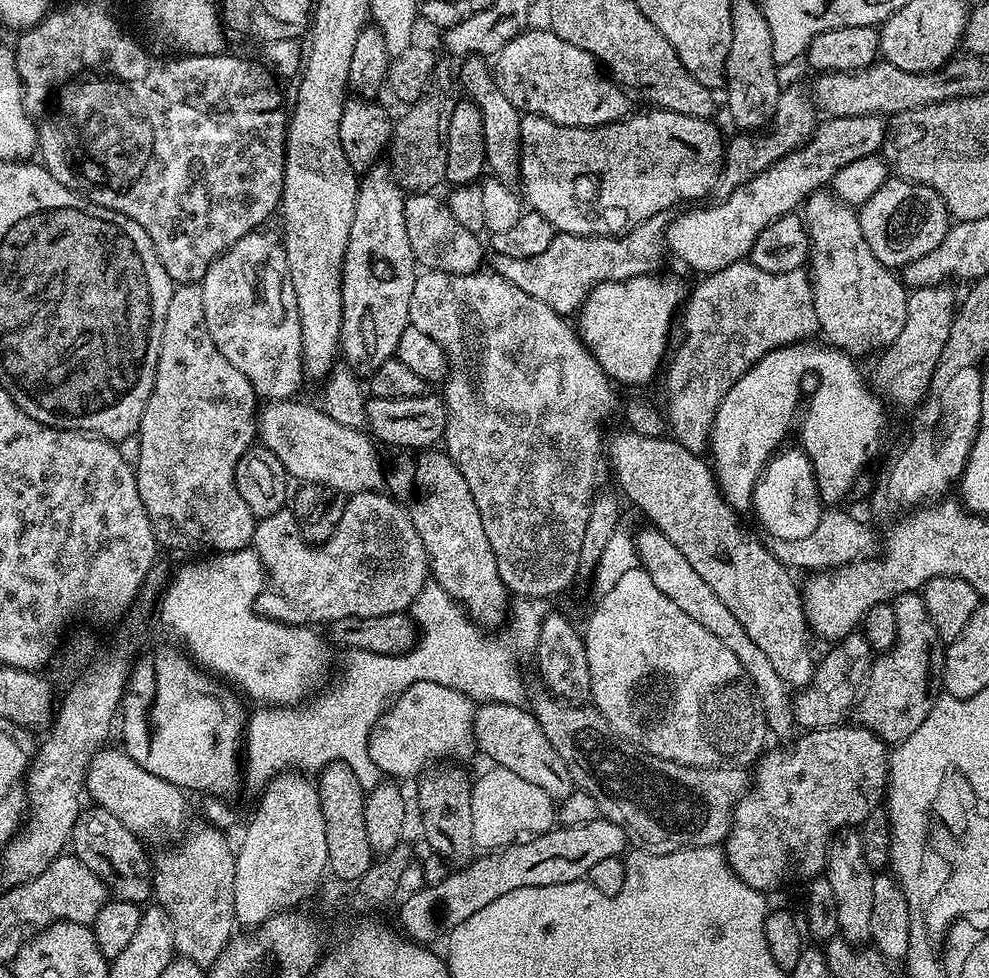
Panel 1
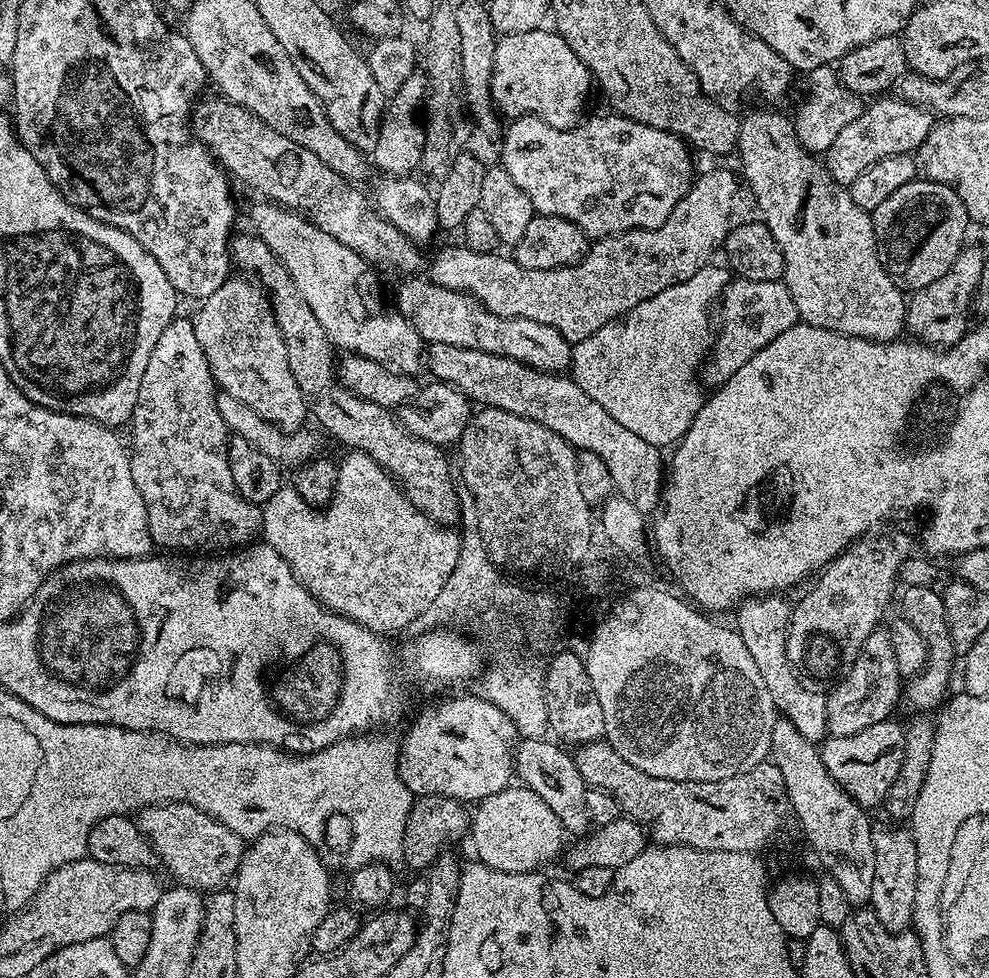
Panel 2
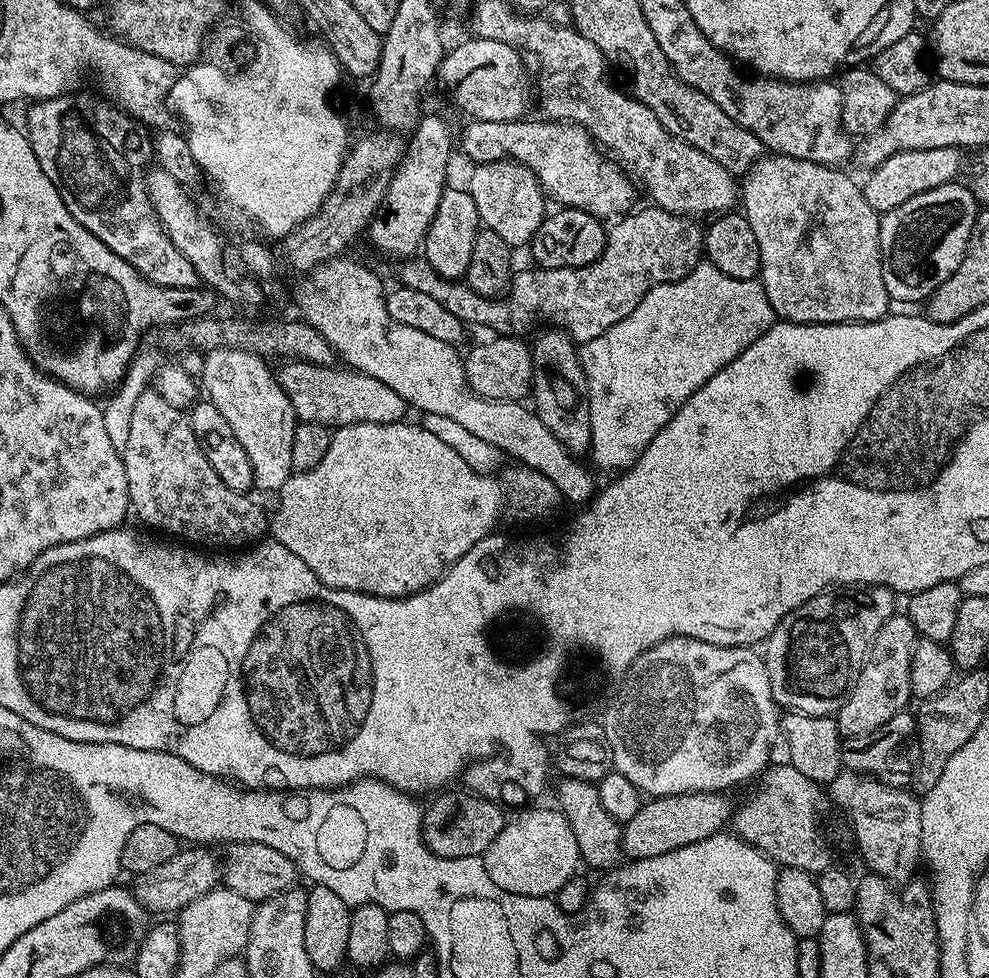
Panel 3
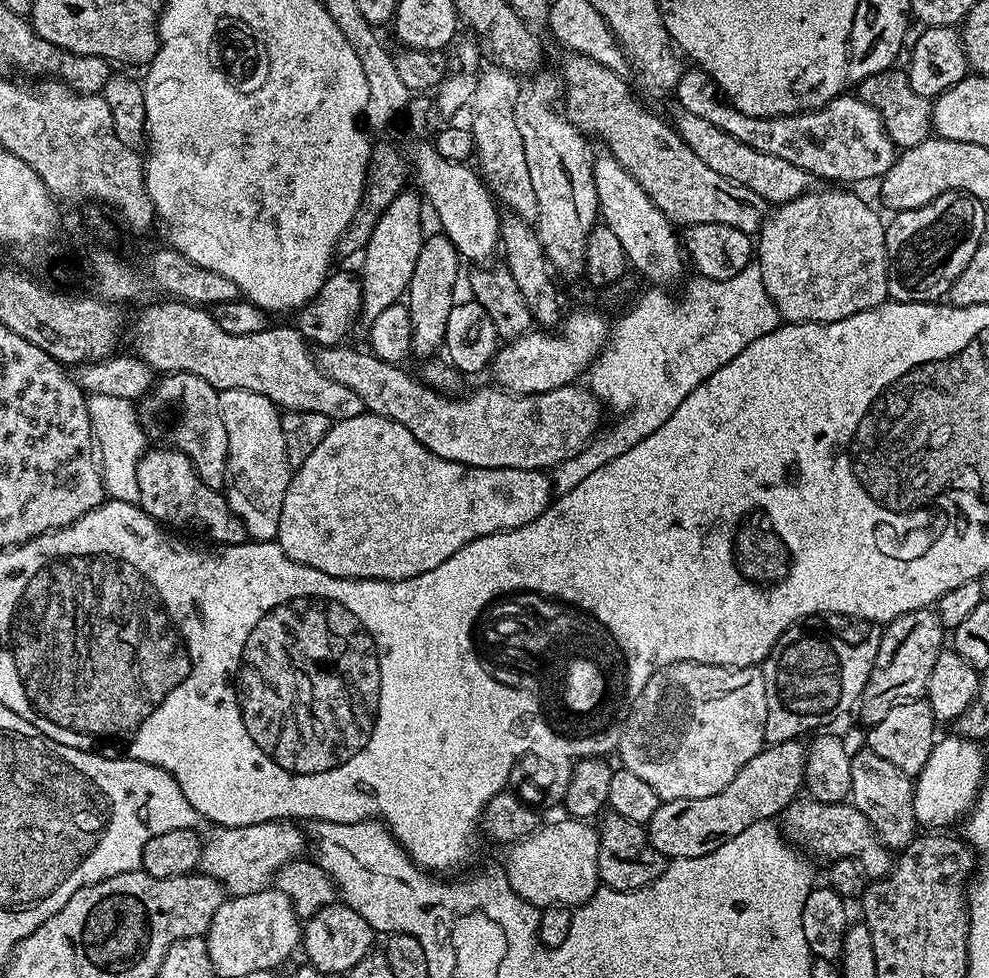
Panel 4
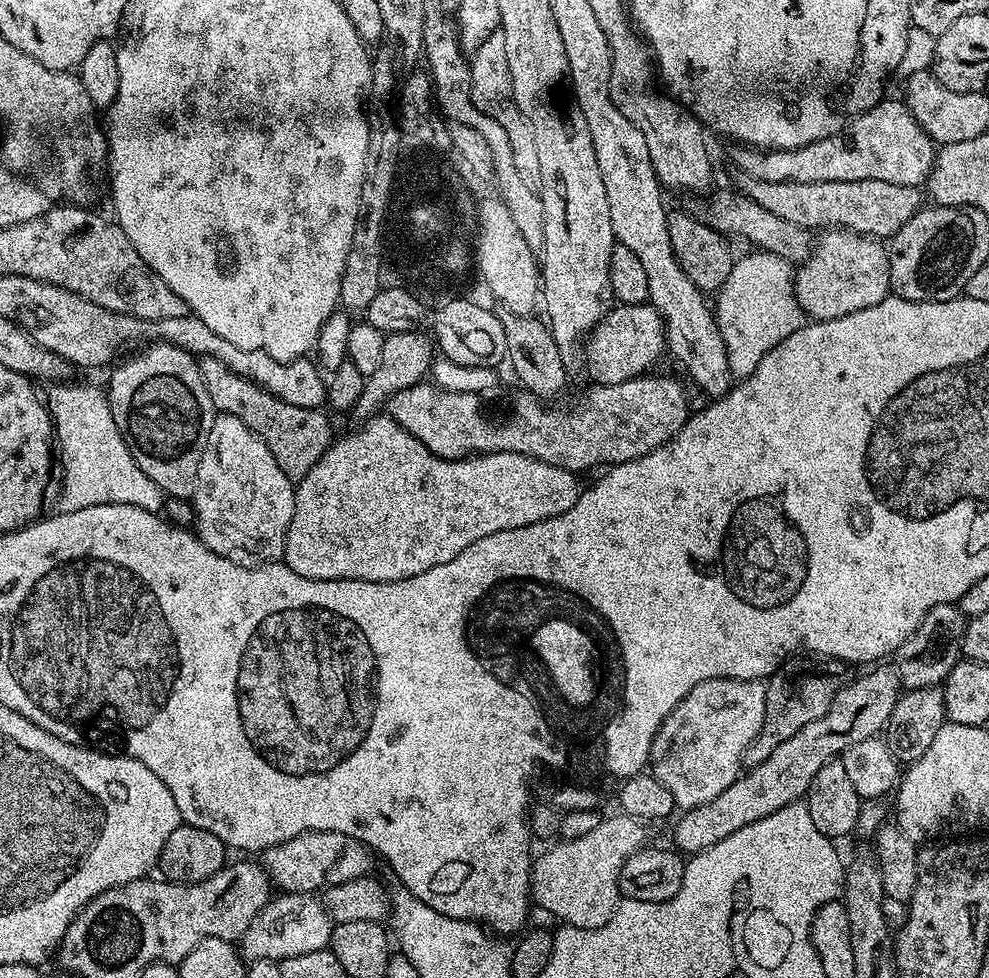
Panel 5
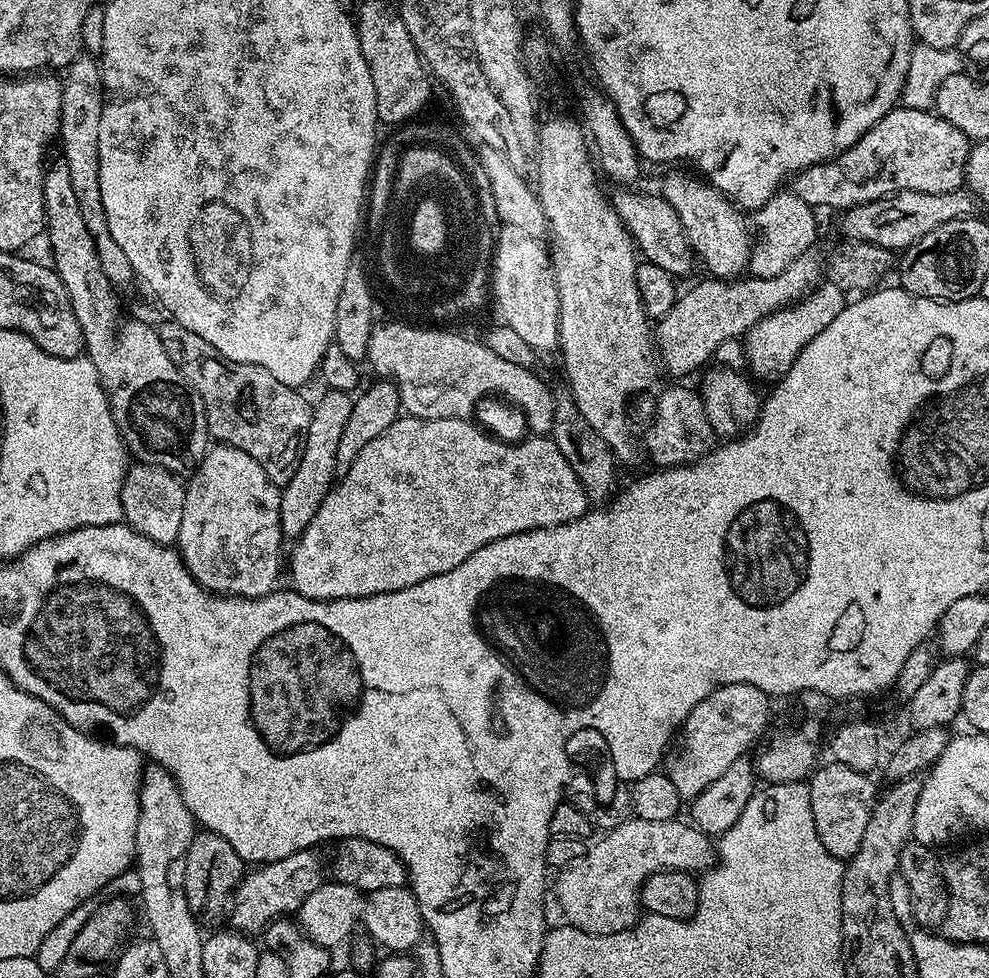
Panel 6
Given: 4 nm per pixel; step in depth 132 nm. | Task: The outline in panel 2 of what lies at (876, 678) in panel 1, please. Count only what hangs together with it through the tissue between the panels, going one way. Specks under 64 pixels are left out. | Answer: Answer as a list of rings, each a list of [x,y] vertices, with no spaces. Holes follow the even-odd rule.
[[[910,585],[899,593],[898,604],[899,600],[900,608],[904,611],[901,612],[903,619],[908,620],[910,626],[914,626],[914,630],[918,630],[918,634],[922,634],[922,638],[928,643],[928,660],[925,661],[921,671],[903,685],[902,700],[904,704],[908,703],[913,708],[911,710],[913,713],[928,714],[945,703],[949,695],[948,679],[952,676],[954,649],[950,642],[950,630],[946,622],[944,597],[935,587]]]

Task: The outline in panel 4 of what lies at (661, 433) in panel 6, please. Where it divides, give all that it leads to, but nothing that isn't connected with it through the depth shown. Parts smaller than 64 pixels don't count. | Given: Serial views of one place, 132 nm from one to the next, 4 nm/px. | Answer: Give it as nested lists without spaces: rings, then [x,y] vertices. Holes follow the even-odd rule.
[[[347,343],[330,344],[315,349],[314,359],[318,367],[334,382],[342,382],[362,398],[365,409],[373,416],[390,418],[398,422],[398,426],[406,426],[426,450],[438,454],[438,458],[446,458],[450,462],[462,462],[475,468],[513,468],[514,470],[530,470],[538,472],[551,470],[557,464],[574,458],[592,441],[593,436],[601,431],[600,412],[602,405],[591,390],[576,384],[567,384],[558,390],[546,390],[542,394],[526,394],[518,396],[514,392],[505,392],[499,386],[480,388],[469,396],[456,396],[441,392],[439,388],[424,383],[419,375],[411,376],[400,364],[391,364],[378,358],[370,350],[361,350]]]

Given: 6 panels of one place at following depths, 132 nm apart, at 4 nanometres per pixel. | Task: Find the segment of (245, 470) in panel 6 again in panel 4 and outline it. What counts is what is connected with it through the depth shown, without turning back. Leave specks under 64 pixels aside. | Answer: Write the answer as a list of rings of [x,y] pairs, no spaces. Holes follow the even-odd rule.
[[[237,388],[220,393],[220,409],[228,443],[228,505],[243,522],[253,541],[275,541],[282,502],[288,493],[294,471],[286,458],[286,438],[282,434],[280,421],[281,409],[262,394]]]

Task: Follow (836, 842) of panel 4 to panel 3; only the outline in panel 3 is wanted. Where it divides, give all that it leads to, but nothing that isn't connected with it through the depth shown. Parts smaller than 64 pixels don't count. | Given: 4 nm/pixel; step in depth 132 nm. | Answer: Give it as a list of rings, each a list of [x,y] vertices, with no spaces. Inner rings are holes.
[[[769,763],[760,773],[756,793],[733,811],[731,831],[781,869],[796,867],[811,874],[822,873],[833,867],[834,860],[820,825],[821,785],[806,778],[806,774],[799,772],[793,764],[776,763]]]

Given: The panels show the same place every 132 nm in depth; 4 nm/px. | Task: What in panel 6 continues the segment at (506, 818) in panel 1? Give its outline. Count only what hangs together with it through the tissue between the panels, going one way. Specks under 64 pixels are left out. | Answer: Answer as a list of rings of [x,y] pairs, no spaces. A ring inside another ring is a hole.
[[[631,818],[625,824],[617,823],[596,845],[589,847],[578,858],[578,862],[570,862],[570,866],[559,869],[556,880],[556,900],[564,911],[569,925],[592,936],[618,934],[627,928],[633,928],[642,915],[640,888],[656,872],[687,872],[703,874],[716,863],[718,848],[710,837],[691,822],[683,819],[667,820],[666,822],[650,822],[639,818]]]

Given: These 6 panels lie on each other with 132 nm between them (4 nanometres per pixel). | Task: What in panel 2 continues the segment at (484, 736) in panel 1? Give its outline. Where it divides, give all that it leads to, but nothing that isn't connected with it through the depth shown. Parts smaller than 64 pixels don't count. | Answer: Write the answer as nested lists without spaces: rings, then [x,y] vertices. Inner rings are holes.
[[[548,738],[521,739],[514,749],[514,772],[517,777],[520,775],[519,783],[523,787],[534,790],[534,794],[538,794],[538,798],[542,798],[542,802],[554,810],[565,833],[584,834],[590,828],[586,810],[586,785],[582,774],[578,774],[575,759],[569,753],[567,756],[563,750],[565,751],[559,743]]]

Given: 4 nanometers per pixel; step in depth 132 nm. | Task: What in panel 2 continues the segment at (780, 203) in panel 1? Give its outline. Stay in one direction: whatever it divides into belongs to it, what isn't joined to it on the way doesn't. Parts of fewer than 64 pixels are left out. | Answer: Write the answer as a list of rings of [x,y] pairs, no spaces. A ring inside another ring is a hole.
[[[888,98],[873,99],[864,112],[854,118],[854,122],[842,126],[838,138],[834,138],[828,151],[823,153],[822,163],[838,183],[845,186],[852,184],[854,178],[862,174],[862,170],[866,170],[874,162],[880,162],[882,158],[915,153],[926,134],[930,134],[934,123],[933,113],[899,98],[884,99]]]

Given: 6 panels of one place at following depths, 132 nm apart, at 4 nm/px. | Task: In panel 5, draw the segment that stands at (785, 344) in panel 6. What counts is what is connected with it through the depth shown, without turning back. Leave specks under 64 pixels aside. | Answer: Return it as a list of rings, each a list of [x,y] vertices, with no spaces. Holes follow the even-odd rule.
[[[748,251],[752,252],[741,260],[740,257],[733,259],[730,278],[726,278],[714,296],[714,311],[726,348],[728,368],[736,378],[752,374],[758,362],[762,362],[778,342],[790,338],[794,330],[806,323],[802,306],[798,306],[792,261],[773,252]]]

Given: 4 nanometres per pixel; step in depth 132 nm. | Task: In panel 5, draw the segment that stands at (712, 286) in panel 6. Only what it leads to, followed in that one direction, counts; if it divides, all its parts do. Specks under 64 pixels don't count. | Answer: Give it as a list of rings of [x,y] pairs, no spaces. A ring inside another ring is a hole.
[[[651,302],[642,304],[617,303],[586,337],[586,364],[591,378],[598,384],[617,384],[645,375],[660,355],[665,355],[664,319]]]

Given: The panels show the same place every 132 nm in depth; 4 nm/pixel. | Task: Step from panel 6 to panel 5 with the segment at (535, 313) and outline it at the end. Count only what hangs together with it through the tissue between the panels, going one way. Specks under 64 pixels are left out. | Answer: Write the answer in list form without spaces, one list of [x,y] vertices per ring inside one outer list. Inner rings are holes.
[[[499,198],[479,201],[478,231],[474,236],[474,264],[480,267],[480,276],[484,279],[485,286],[504,303],[503,307],[507,311],[526,316],[533,311],[535,304],[537,307],[542,292],[537,253],[526,246],[522,230],[518,230],[514,218],[510,218],[510,210],[506,210],[503,200]]]

